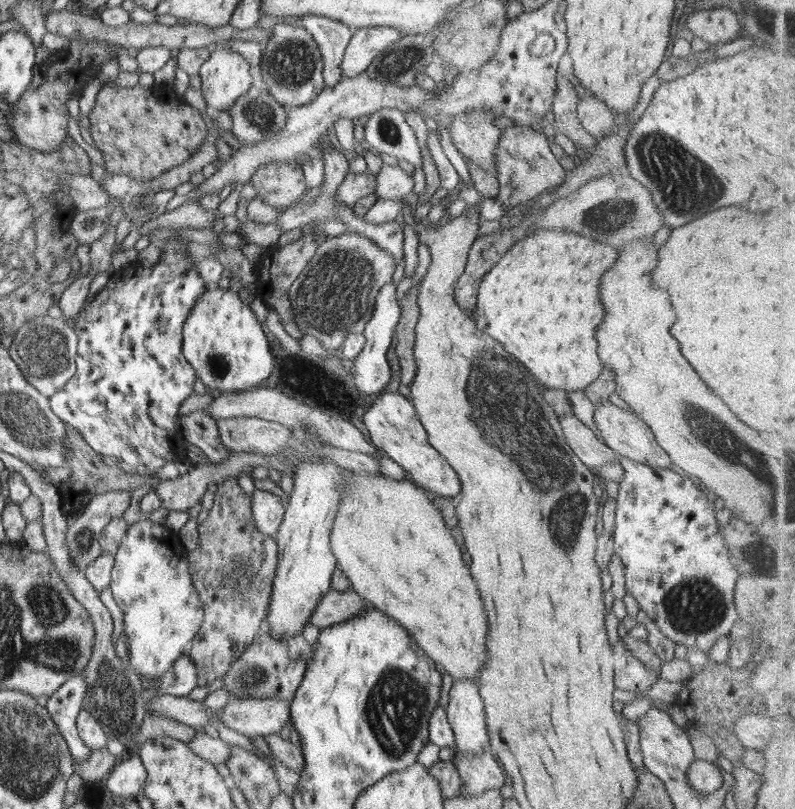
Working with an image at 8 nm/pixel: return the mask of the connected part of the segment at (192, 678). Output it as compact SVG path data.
M183 652L168 672L164 672L157 678L153 678L153 680L148 680L146 676L142 676L138 672L135 673L142 683L142 689L147 690L152 685L164 695L186 697L193 688L199 685L197 682L199 676L188 652Z

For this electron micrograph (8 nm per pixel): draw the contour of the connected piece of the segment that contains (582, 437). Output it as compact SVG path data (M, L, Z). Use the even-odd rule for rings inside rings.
M564 415L558 417L558 420L568 446L593 471L599 466L604 466L606 463L620 461L618 453L608 445L602 443L596 437L594 431L584 425L576 415Z

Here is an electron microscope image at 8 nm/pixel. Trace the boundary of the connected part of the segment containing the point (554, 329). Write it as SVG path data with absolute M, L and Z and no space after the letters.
M538 229L518 241L505 253L480 283L477 306L472 313L478 330L498 340L516 356L542 384L543 389L584 390L602 372L596 328L604 320L598 286L602 275L619 259L615 247L592 240L580 233L562 229Z

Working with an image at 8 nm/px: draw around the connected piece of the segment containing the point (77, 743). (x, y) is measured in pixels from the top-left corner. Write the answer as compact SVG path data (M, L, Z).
M83 670L49 696L45 705L76 762L88 762L91 755L91 750L84 744L77 729L77 716L82 709L86 689L87 680Z

